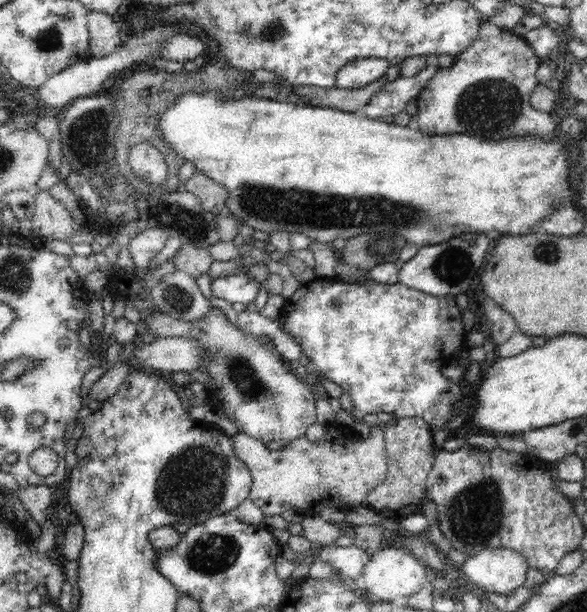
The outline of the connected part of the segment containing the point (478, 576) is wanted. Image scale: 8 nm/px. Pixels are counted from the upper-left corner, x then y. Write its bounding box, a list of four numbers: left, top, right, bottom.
[459,548,529,595]

